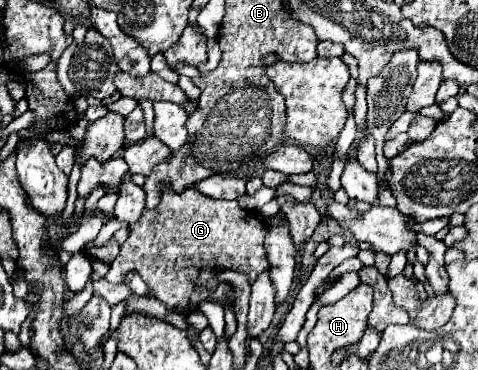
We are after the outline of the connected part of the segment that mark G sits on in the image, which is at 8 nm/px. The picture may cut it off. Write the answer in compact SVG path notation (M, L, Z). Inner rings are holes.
M163 185L159 205L155 209L143 209L139 221L131 227L129 239L121 245L121 255L125 255L127 261L135 262L135 271L151 287L153 295L165 303L167 309L179 313L197 311L197 305L203 299L213 299L221 305L233 303L233 287L229 283L221 281L217 291L209 295L207 281L227 269L245 273L251 281L255 281L259 273L269 269L263 247L267 225L259 219L261 217L257 213L239 209L237 201L211 199L199 193L195 187L175 193ZM203 253L211 255L217 265L203 265ZM195 285L199 285L199 289L195 289Z

